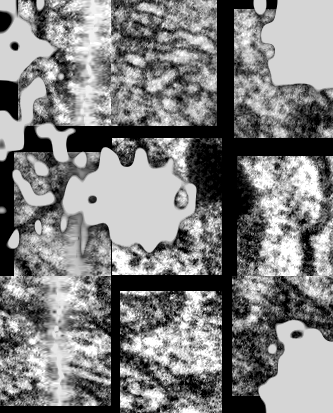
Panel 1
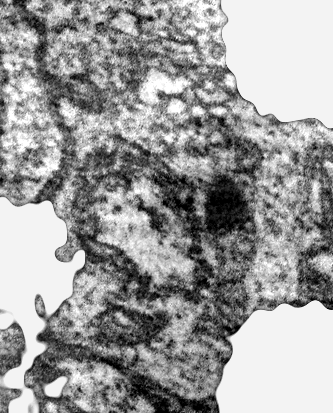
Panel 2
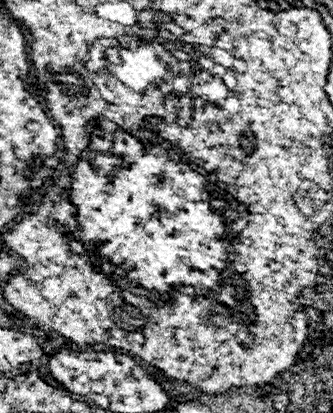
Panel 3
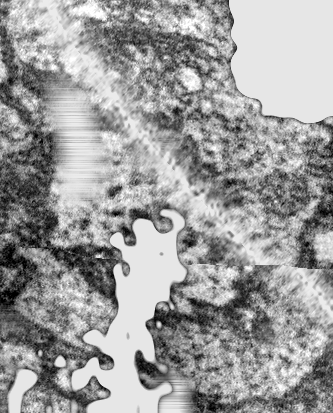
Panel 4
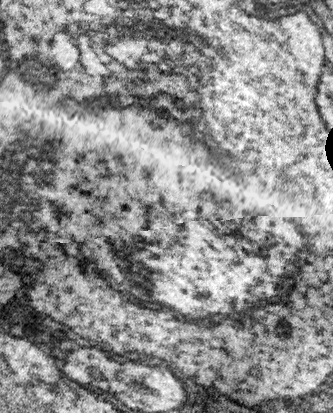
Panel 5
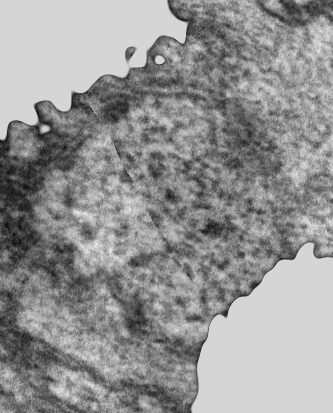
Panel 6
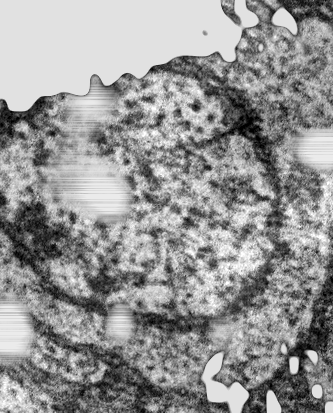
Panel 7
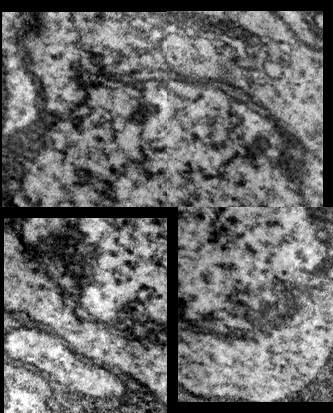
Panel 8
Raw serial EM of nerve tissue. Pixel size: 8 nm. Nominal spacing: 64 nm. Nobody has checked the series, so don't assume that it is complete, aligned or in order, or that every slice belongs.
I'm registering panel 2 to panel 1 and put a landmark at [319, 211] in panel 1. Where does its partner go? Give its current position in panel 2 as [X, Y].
[315, 232]

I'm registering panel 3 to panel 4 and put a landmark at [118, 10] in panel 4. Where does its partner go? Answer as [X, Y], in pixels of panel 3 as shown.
[144, 11]

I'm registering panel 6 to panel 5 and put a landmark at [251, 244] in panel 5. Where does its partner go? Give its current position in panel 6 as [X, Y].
[225, 241]

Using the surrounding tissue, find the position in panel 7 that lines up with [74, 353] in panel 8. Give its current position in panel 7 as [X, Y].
[43, 334]

